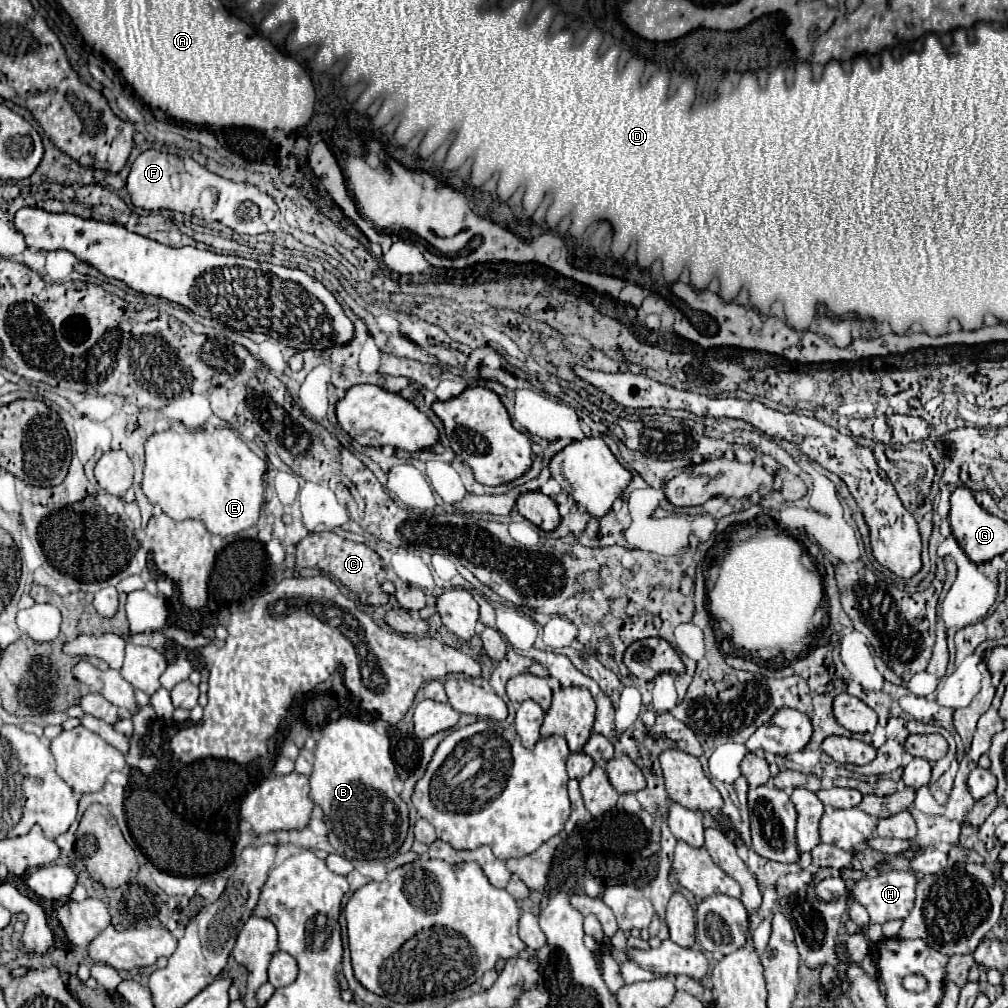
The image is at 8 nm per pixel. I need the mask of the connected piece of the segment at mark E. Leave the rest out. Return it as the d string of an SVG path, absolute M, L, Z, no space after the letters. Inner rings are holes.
M230 427L208 431L168 429L146 443L142 491L174 521L198 519L210 535L233 537L256 525L264 499L266 461L260 459Z

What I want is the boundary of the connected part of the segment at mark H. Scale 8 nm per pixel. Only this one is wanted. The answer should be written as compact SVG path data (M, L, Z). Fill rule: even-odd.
M890 871L876 877L862 877L854 883L854 901L868 909L870 923L886 923L906 917L916 899L920 875L912 871Z

